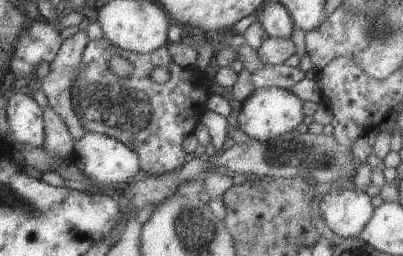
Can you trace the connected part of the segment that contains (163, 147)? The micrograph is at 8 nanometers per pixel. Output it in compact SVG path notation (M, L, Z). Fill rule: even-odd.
M102 37L89 40L82 51L77 77L70 87L72 108L85 131L105 134L125 144L138 155L140 169L145 173L150 173L151 176L169 173L186 163L190 155L185 152L181 143L183 143L185 136L192 133L200 122L202 115L207 111L206 101L210 93L211 80L205 77L202 71L190 66L182 68L175 65L167 50L167 47L161 46L153 51L138 54L137 52L133 53L119 49ZM113 56L122 57L132 65L129 75L119 77L109 69L109 60ZM155 67L165 67L167 69L170 73L167 82L157 84L151 80L149 73Z

